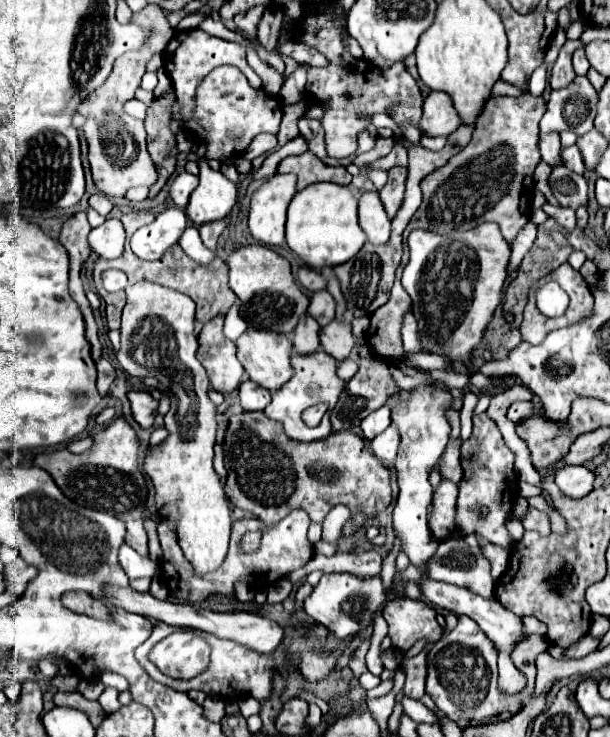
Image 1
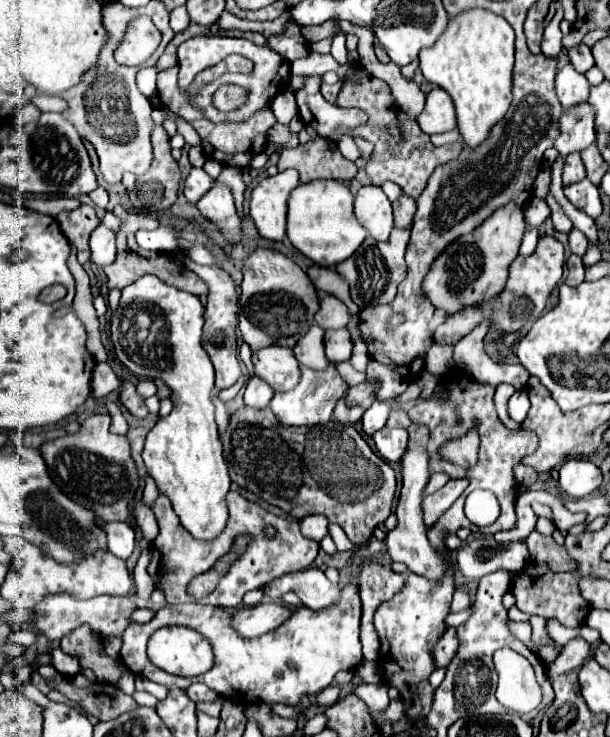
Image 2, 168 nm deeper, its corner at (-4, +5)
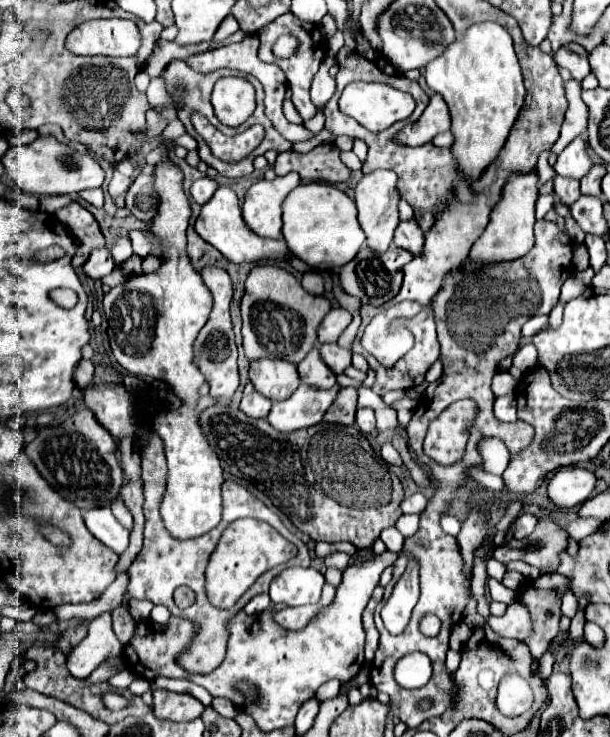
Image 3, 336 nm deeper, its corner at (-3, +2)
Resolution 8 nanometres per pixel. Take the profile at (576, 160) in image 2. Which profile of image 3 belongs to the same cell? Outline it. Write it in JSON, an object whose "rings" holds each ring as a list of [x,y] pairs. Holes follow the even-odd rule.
{"rings":[[[559,175],[553,181],[555,181],[555,193],[557,193],[557,197],[561,199],[561,203],[565,207],[573,205],[573,201],[577,201],[577,197],[581,197],[581,193],[579,193],[579,181],[565,179],[565,177],[559,177]]]}

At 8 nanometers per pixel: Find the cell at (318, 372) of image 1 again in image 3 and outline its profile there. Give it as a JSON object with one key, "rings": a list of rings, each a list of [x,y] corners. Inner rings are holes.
{"rings":[[[301,385],[287,401],[273,403],[267,421],[273,425],[273,429],[281,433],[291,433],[297,429],[317,425],[323,419],[327,407],[335,401],[339,389],[339,385],[335,385],[329,391]]]}

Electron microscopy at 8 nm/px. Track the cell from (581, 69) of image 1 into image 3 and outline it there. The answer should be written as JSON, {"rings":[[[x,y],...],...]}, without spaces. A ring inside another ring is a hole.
{"rings":[[[577,43],[563,45],[553,55],[553,59],[557,61],[559,67],[567,69],[575,81],[581,81],[583,77],[587,77],[591,73],[589,71],[589,61],[587,61],[587,51],[581,45],[577,45]]]}

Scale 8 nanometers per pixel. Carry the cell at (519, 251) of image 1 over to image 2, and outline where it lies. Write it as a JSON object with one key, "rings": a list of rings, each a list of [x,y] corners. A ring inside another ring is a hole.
{"rings":[[[530,198],[524,204],[524,216],[526,216],[526,228],[540,228],[544,224],[544,220],[550,216],[550,208],[546,204],[546,200],[540,198]]]}

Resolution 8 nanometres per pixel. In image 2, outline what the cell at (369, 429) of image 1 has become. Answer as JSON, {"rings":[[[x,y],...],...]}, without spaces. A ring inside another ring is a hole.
{"rings":[[[374,402],[370,406],[370,410],[366,410],[364,416],[362,416],[362,430],[368,436],[372,436],[376,430],[386,426],[388,414],[390,414],[390,406],[386,402]]]}

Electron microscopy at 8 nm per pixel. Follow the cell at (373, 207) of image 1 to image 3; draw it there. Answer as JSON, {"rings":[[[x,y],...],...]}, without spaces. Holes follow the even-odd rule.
{"rings":[[[375,169],[373,173],[365,173],[355,185],[355,203],[359,211],[361,229],[367,235],[367,247],[373,251],[389,249],[393,241],[393,233],[399,225],[399,191],[397,191],[397,173],[389,169]]]}

